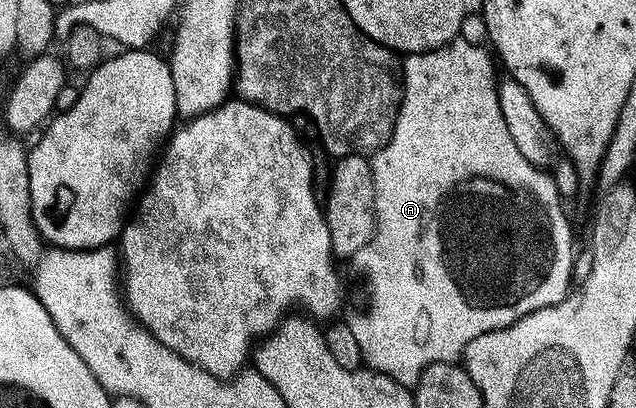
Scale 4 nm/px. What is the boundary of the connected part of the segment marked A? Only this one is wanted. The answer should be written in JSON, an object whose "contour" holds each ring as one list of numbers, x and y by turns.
{"contour":[[455,41,437,51,421,51,419,55,406,55,401,64,402,72,402,104,396,117,396,125,385,147,373,152,370,168,374,178,374,235,364,245,360,262,362,275,370,286,370,304,366,311,348,319,348,325,360,345,363,364,369,370,379,371,390,379,396,380,400,386,410,389,418,382,422,371,433,363,448,363,457,360,462,350,476,337,489,331,504,329,512,325,520,317,532,313,536,309,544,309,556,305,566,298,571,290,570,274,574,271,574,235,570,232,570,219,566,216,564,200,556,189,553,178,543,168,534,167,524,161,520,149,512,142,508,133,508,125,504,125,504,117,498,104,498,88,493,71,495,64,474,43]]}

